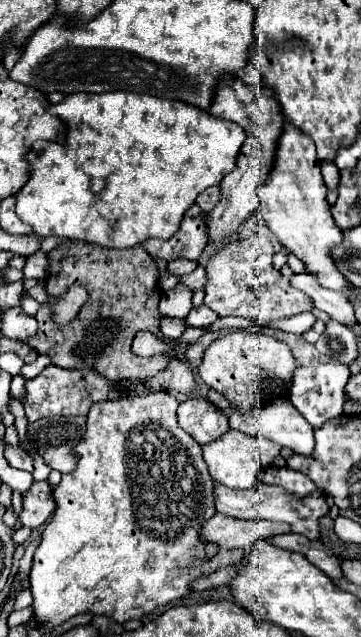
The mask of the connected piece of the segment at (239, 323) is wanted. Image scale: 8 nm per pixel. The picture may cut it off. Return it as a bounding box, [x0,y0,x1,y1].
[207,317,255,331]

